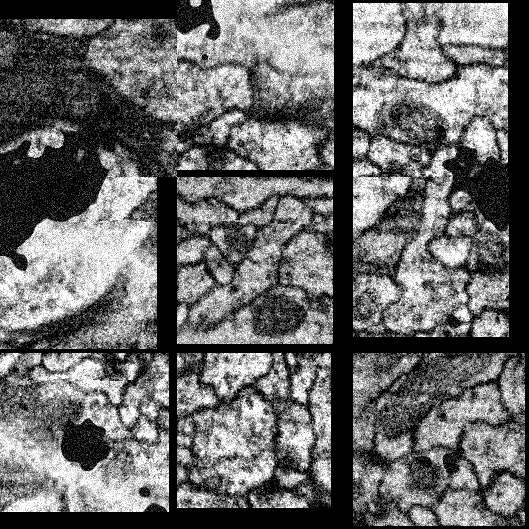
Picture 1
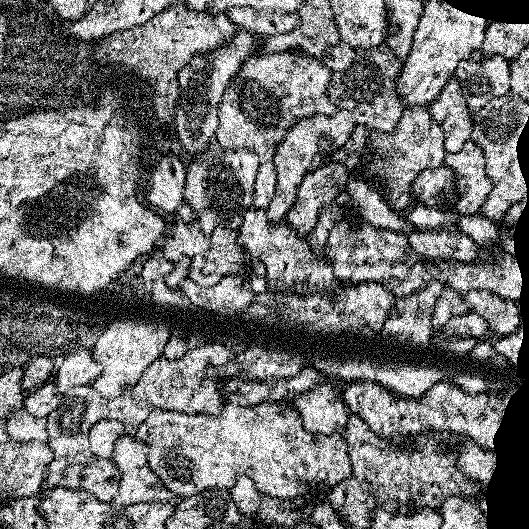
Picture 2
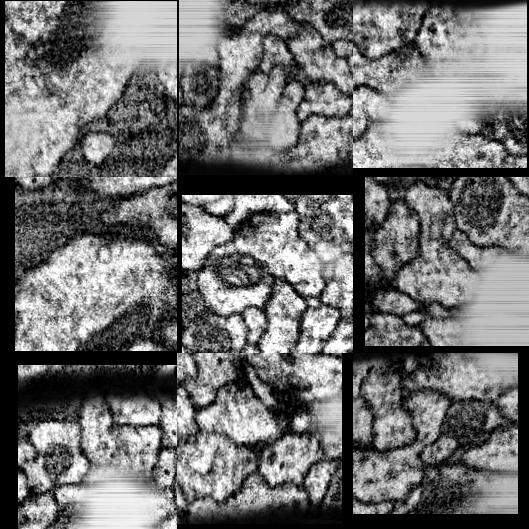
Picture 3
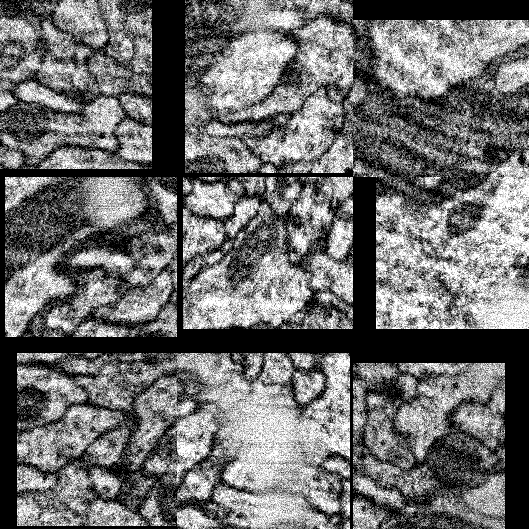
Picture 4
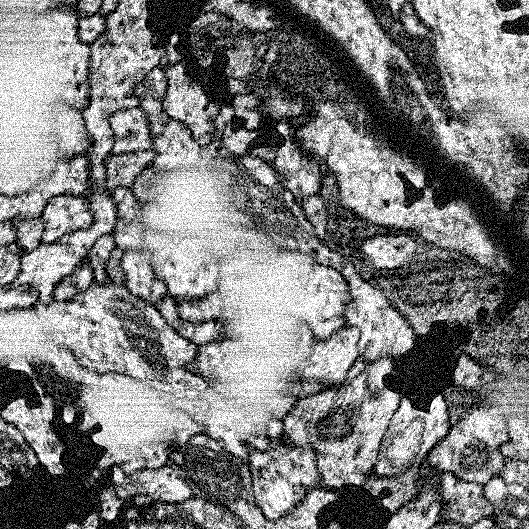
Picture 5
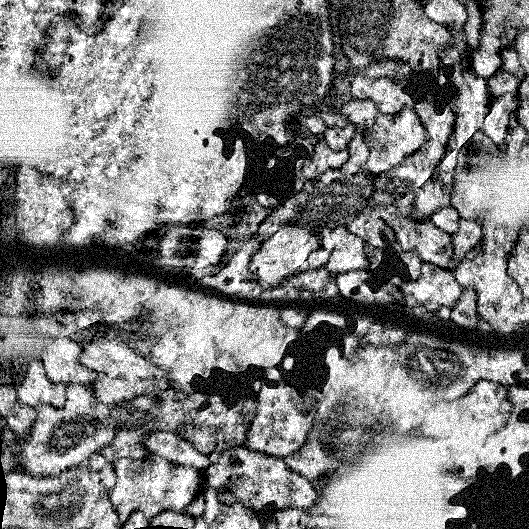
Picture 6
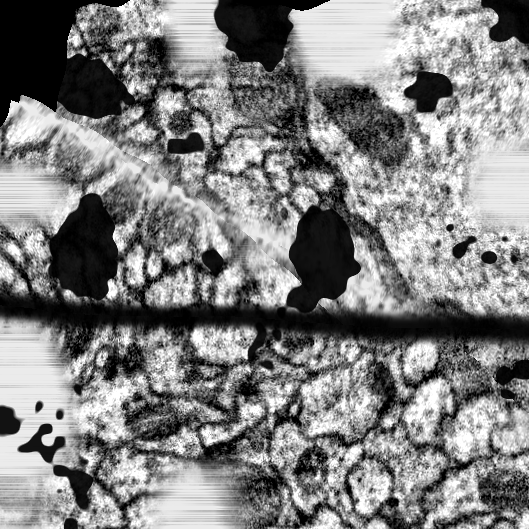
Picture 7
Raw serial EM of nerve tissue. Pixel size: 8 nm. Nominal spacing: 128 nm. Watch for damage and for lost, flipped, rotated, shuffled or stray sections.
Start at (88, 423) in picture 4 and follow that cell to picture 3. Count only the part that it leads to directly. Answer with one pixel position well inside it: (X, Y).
(398, 71)

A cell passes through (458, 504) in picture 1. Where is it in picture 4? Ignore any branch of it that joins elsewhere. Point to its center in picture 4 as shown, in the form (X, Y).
(250, 511)

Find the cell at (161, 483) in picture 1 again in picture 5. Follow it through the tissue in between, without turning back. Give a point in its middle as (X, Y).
(336, 356)

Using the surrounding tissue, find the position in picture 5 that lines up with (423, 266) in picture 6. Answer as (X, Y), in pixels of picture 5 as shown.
(152, 249)

